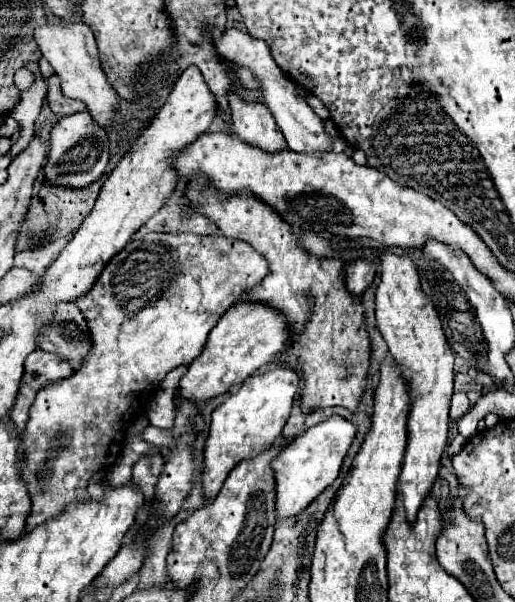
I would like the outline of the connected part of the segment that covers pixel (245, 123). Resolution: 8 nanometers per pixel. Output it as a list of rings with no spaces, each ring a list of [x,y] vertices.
[[[229,92],[229,112],[231,134],[265,152],[277,152],[285,148],[283,134],[279,132],[275,118],[263,104],[243,100],[237,92]]]

